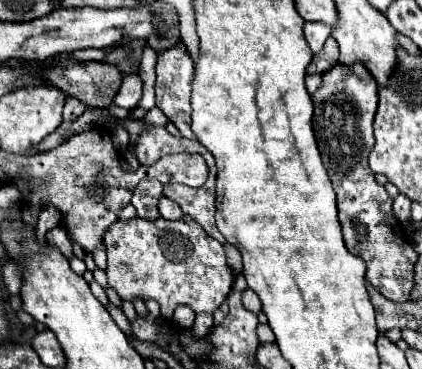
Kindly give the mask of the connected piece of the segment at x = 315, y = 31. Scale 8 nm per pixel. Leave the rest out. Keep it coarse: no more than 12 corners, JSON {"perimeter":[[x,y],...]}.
{"perimeter":[[319,22],[305,24],[313,54],[323,48],[331,30]]}

